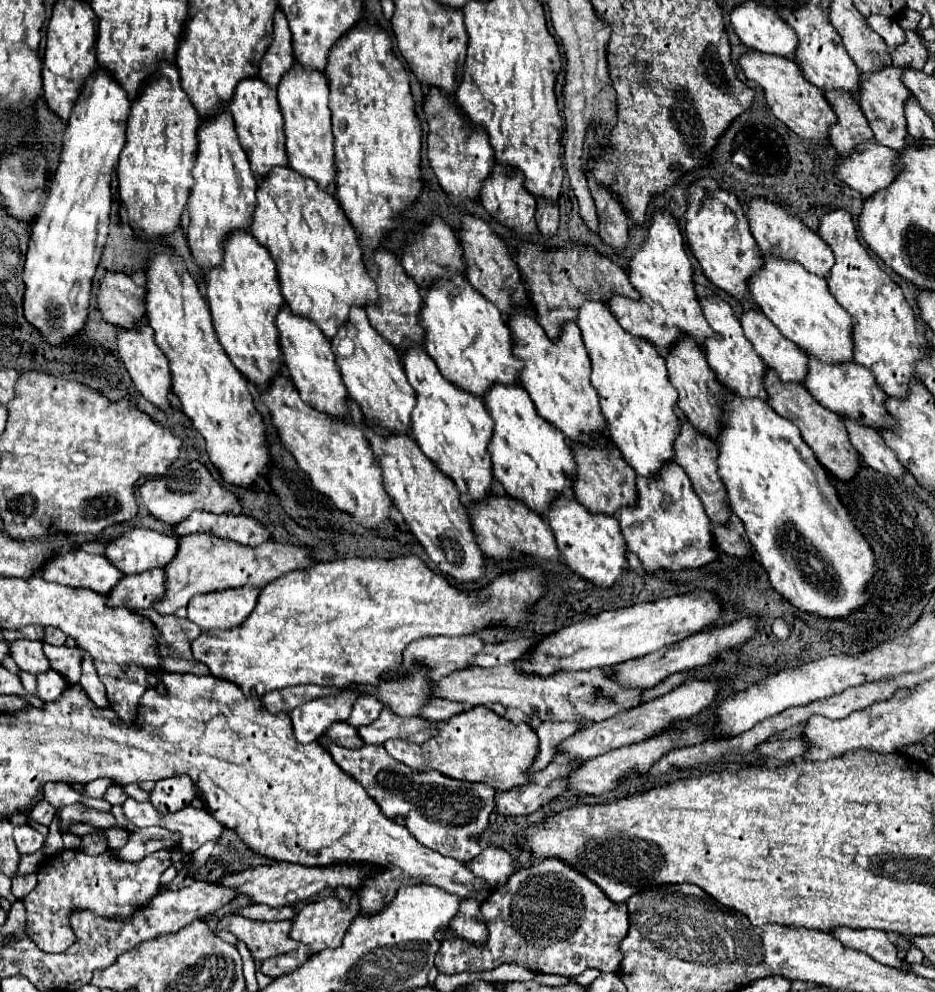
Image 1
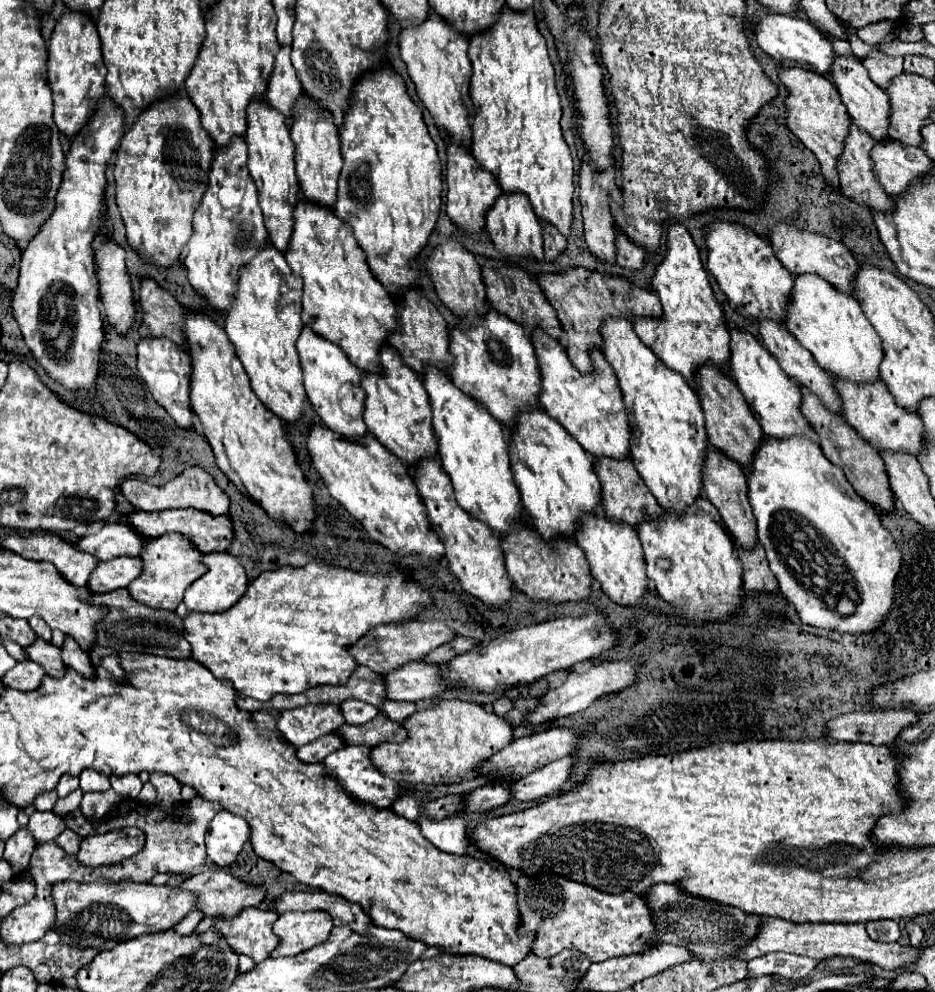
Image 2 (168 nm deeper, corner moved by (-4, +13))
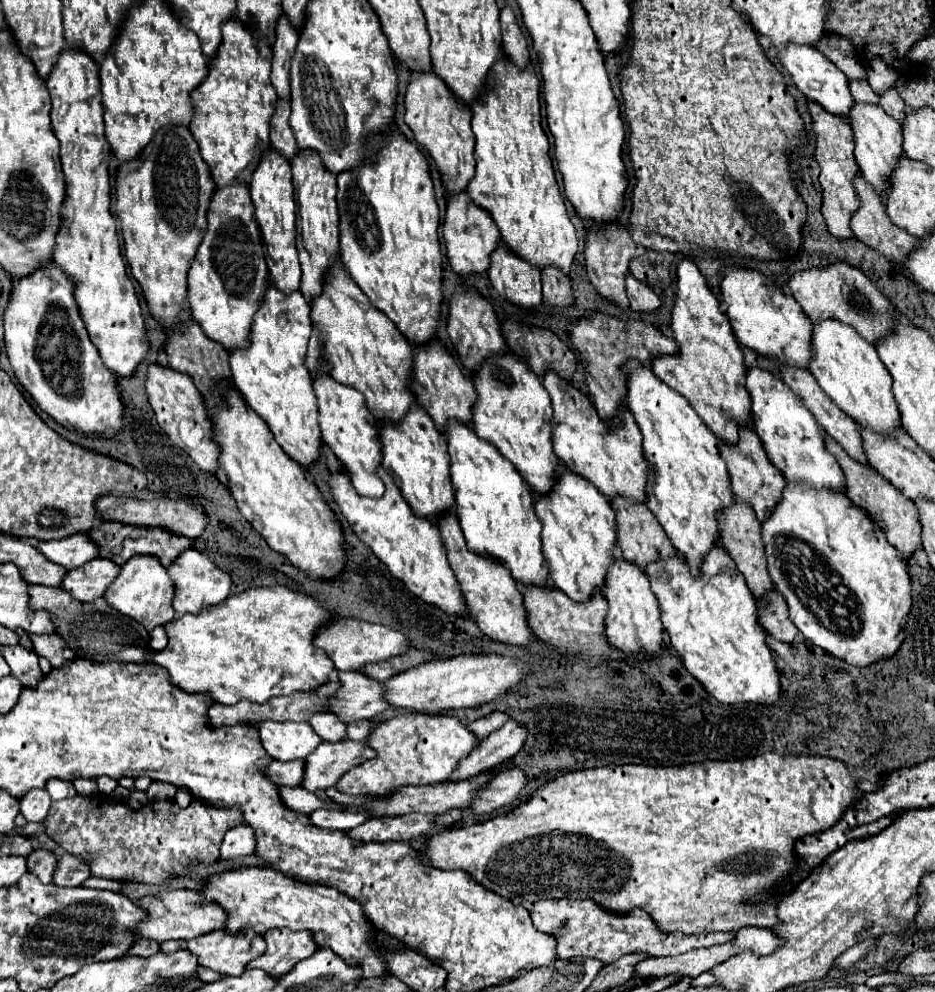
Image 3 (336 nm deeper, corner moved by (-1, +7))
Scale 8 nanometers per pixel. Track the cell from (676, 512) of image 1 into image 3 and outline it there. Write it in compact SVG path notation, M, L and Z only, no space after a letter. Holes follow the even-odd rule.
M716 544L706 554L698 572L700 576L694 578L682 554L646 566L646 576L660 602L662 626L670 644L682 656L688 672L700 680L718 702L776 704L780 700L780 674L764 640L764 630L758 624L756 600L746 580L722 544Z

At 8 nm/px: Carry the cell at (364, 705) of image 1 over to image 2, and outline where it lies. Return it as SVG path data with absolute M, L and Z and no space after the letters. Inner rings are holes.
M345 700L345 704L339 704L341 712L343 712L343 718L347 724L353 724L353 726L361 726L369 720L373 720L377 716L377 708L375 706L369 706L369 704L361 704L357 700Z

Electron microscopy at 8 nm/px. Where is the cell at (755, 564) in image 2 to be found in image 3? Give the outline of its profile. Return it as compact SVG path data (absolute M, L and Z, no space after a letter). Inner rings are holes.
M774 588L758 600L758 618L762 628L780 642L790 644L798 634L798 628L788 618L788 606L784 598Z

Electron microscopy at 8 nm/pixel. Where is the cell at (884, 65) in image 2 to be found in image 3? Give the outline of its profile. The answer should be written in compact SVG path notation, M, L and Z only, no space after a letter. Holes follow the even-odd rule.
M892 86L890 90L886 90L886 92L882 92L882 94L878 94L878 98L880 98L880 106L890 114L890 116L894 116L898 122L902 122L902 118L904 118L904 102L902 102L902 98L900 98L900 94L896 92L896 88Z

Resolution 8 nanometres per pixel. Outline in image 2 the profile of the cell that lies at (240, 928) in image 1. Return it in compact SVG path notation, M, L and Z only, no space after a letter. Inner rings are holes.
M245 908L241 916L233 920L201 920L195 928L197 934L207 928L215 928L223 934L227 946L235 954L245 954L255 962L261 962L277 948L277 936L273 936L273 924L277 920L277 912L263 908Z

